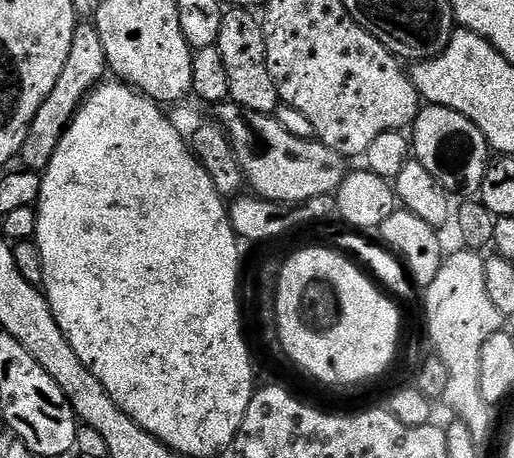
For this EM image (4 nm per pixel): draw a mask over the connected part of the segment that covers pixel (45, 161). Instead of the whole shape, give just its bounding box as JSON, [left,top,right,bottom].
[21,23,108,173]

